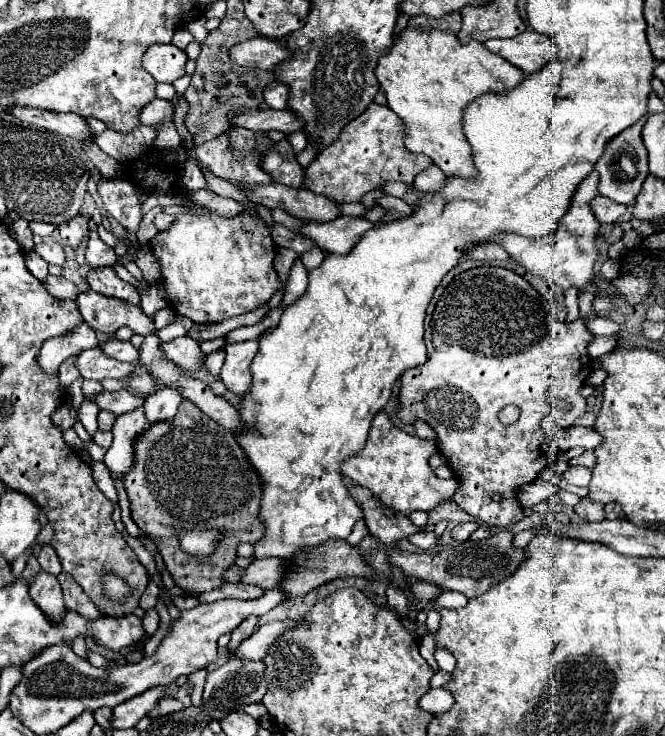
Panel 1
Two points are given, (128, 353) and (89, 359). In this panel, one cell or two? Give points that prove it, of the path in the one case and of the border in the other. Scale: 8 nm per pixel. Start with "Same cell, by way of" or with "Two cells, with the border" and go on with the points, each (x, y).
Two cells, with the border (97, 347), (101, 351), (104, 351), (104, 354), (107, 354), (110, 358), (113, 358), (114, 360), (134, 364)

